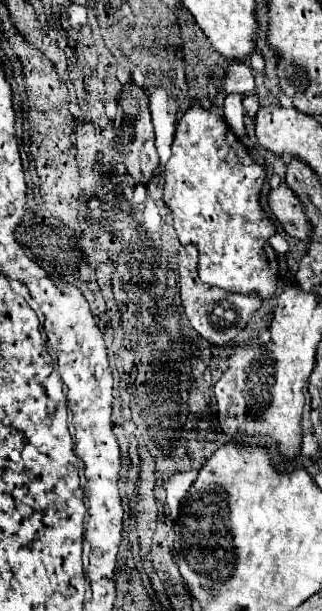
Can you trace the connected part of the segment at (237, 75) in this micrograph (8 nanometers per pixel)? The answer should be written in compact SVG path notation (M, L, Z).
M233 63L227 67L225 79L223 79L223 89L225 93L241 93L247 95L255 87L253 83L253 71L245 63Z

